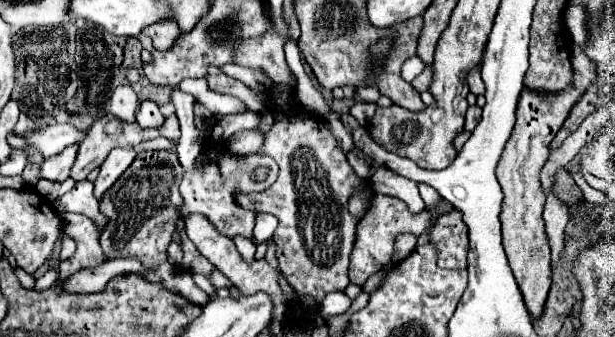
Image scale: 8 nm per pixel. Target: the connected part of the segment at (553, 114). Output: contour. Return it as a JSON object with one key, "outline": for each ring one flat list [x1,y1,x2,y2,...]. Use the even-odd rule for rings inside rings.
{"outline":[[577,45,573,47,573,69,575,69,573,85,561,91,559,95,537,95,529,89,523,91,519,99,519,107,517,107,517,123,503,149,503,155,497,167,497,177,505,195,503,213,501,213,503,247,509,259,509,267,517,279,525,305,533,319,541,315,551,287,551,249,545,235,545,221,541,217,543,205,545,205,545,193,541,189,539,173,549,159,549,143,553,141,557,131,563,127,575,103,581,99,581,95,597,77,597,65,591,63,585,51]]}

